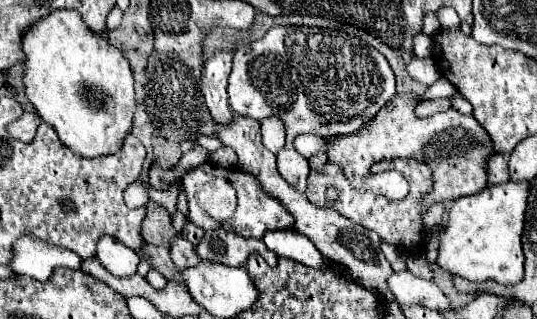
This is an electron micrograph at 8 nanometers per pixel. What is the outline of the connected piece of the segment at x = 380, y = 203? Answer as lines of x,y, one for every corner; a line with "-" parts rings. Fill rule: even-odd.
392,158
392,160
382,160
372,164
370,174
376,172
384,172
388,168
394,168
398,172
404,174
404,178
410,184
410,192
404,200
388,200
384,196
376,196
372,190
360,190
354,188
350,184
350,180
346,178
346,172
340,166
334,166
332,162
326,162
322,170
314,170
310,172
310,186
306,188
306,196
308,200
318,206
318,208
334,208
338,212
342,212
346,218
362,224
368,230
374,230
382,242
390,244
390,246
400,246
406,250
414,250
422,244
424,240
424,224
422,224
422,216
426,214
426,210
422,210
422,198
430,192
430,182
432,182
432,174
430,168
426,168
426,164
422,160
414,160
414,158
-
328,188
336,188
338,190
338,202
334,202
334,206
330,206
330,202
326,202
326,190

